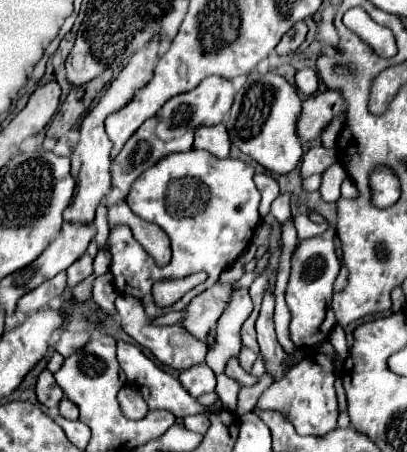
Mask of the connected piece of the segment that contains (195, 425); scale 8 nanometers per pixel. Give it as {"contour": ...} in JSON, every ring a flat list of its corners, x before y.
{"contour":[[192,415,192,417,186,417,182,421,182,425,186,425,186,429,190,429,190,431,196,431,196,433,204,435,206,429,208,429,208,419,202,417,202,415]]}

